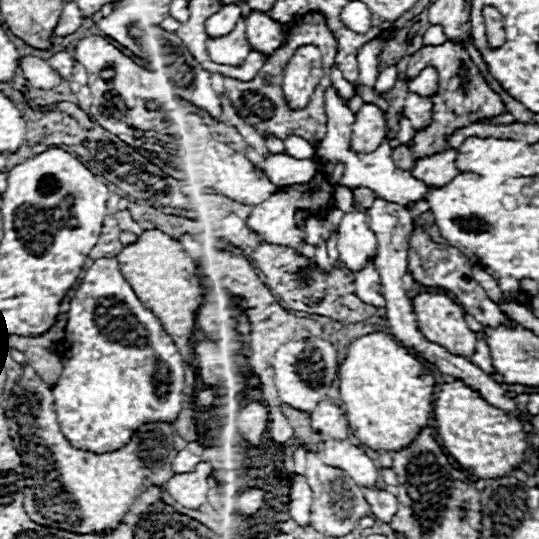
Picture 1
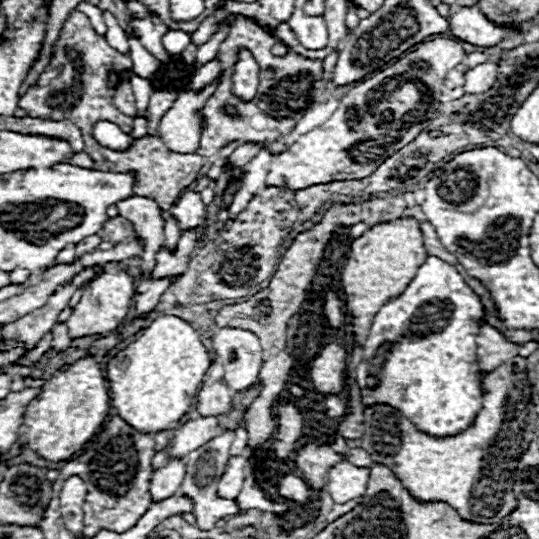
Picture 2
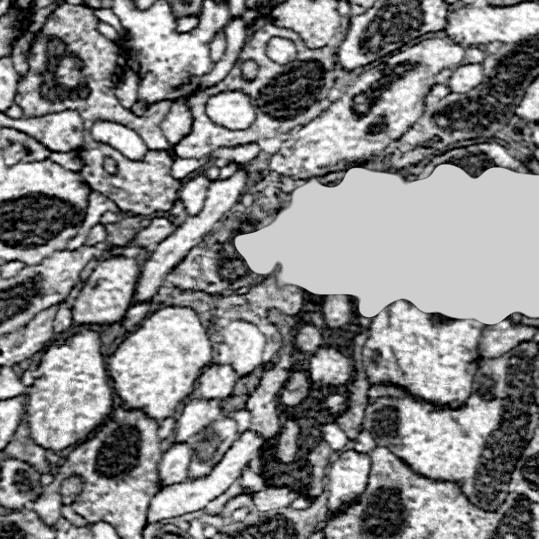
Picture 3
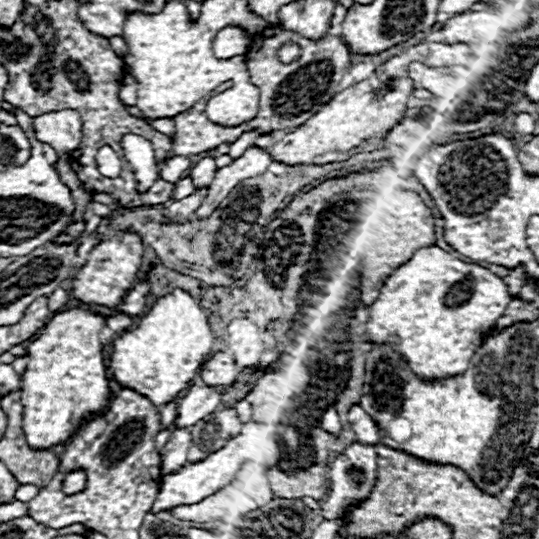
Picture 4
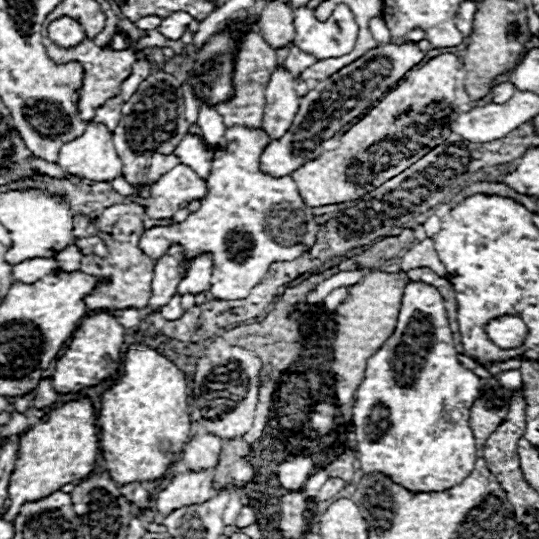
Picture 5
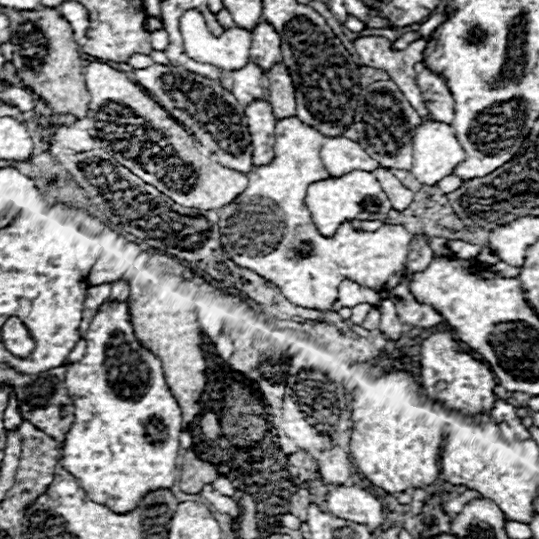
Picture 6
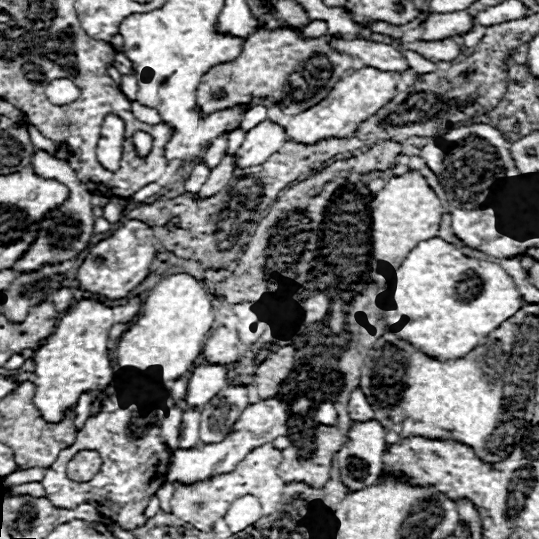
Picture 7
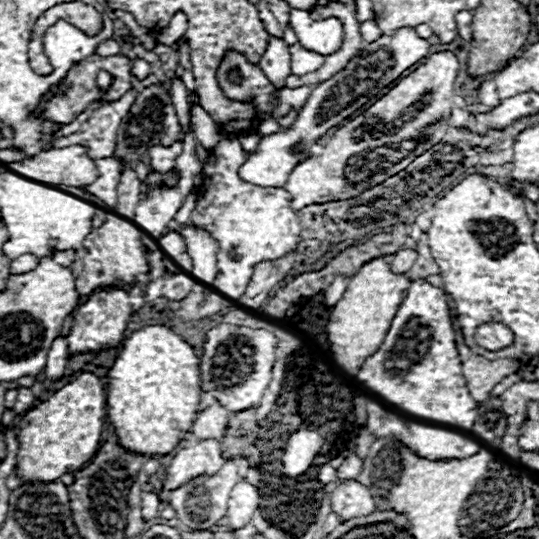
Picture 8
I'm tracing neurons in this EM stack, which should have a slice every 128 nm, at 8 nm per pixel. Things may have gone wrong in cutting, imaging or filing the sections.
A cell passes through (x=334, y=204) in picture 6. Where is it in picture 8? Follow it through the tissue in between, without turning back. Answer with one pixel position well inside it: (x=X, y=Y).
(x=152, y=216)

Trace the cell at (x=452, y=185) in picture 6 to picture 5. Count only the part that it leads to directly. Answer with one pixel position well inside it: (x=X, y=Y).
(x=52, y=170)

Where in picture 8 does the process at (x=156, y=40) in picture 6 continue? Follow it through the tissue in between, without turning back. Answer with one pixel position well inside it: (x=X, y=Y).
(x=370, y=31)

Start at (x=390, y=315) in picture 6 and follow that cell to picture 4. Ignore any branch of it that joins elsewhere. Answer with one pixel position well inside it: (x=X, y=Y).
(x=203, y=175)

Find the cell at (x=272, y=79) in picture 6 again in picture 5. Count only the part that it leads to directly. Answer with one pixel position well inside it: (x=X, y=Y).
(x=256, y=61)

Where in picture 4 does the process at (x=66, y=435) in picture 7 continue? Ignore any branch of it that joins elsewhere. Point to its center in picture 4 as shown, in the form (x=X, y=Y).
(x=29, y=467)

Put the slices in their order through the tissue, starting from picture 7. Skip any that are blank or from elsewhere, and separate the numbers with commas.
7, 4, 3, 2, 1, 8, 5, 6

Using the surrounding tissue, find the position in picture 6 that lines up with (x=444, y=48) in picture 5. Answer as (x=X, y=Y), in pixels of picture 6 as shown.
(x=98, y=50)

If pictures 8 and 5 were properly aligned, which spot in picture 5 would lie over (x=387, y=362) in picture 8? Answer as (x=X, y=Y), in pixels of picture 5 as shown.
(x=396, y=345)

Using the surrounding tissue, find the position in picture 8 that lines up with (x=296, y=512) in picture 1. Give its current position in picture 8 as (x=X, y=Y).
(x=248, y=497)

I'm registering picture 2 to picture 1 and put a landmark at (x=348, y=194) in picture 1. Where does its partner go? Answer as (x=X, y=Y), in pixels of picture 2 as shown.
(x=191, y=189)

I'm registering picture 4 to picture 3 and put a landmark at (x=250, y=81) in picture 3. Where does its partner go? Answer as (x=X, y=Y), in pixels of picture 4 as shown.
(x=255, y=88)

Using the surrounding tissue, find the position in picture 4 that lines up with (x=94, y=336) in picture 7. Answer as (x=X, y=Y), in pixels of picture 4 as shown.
(x=88, y=329)

